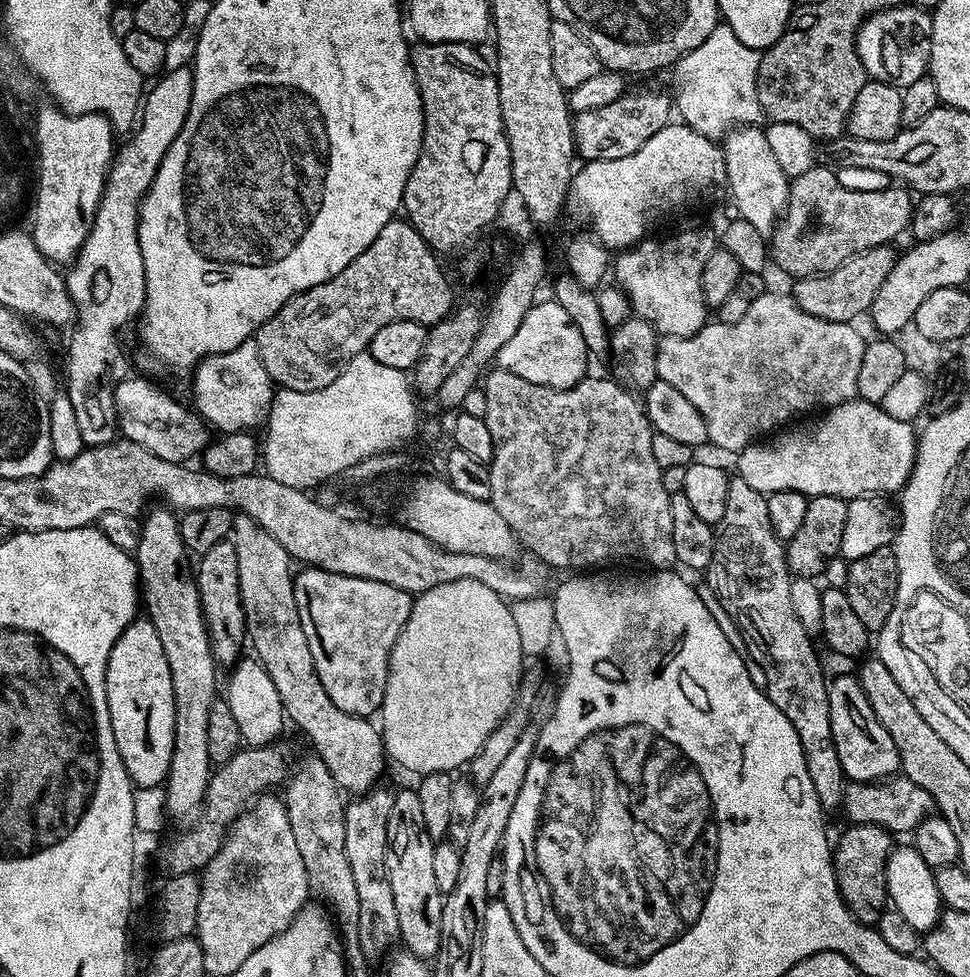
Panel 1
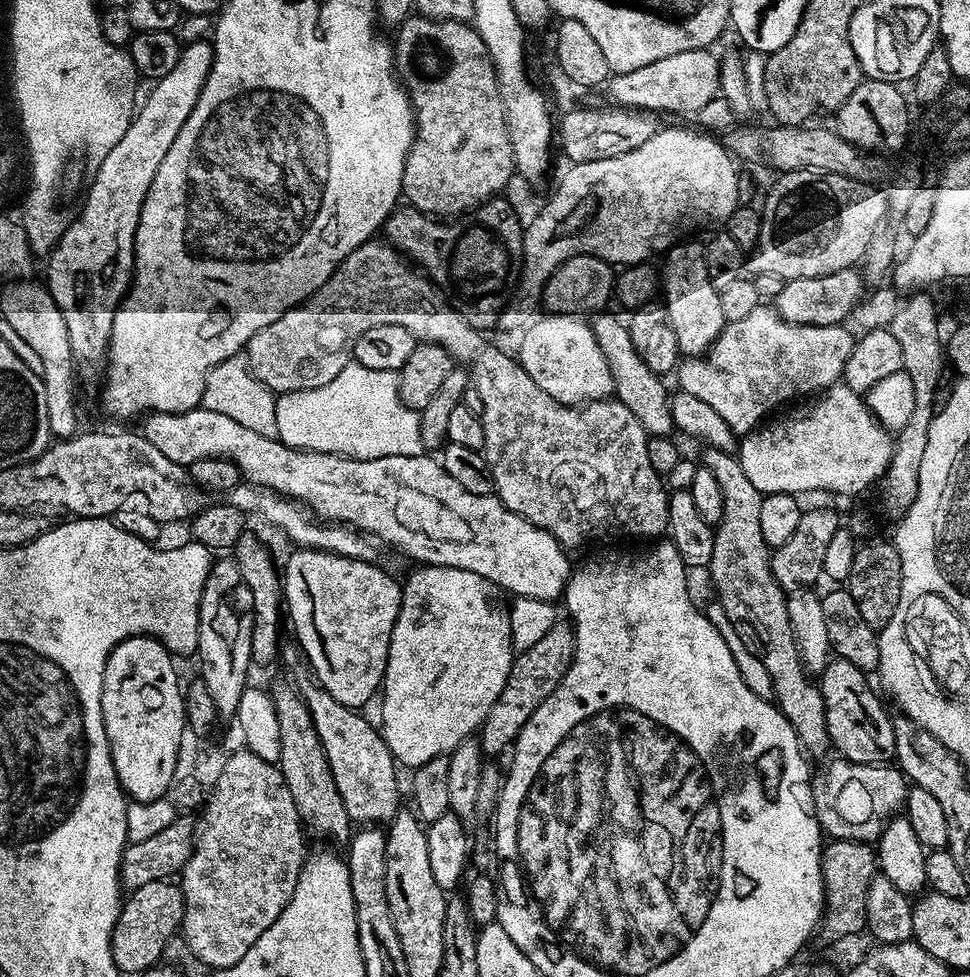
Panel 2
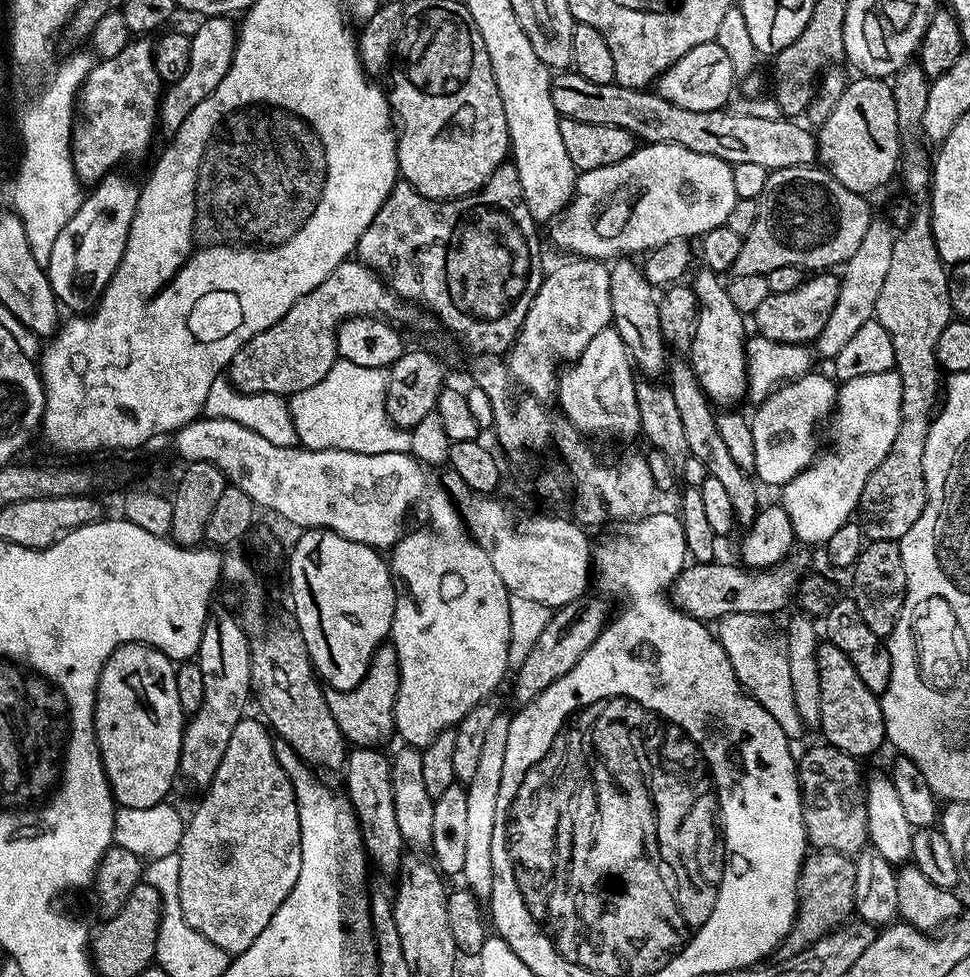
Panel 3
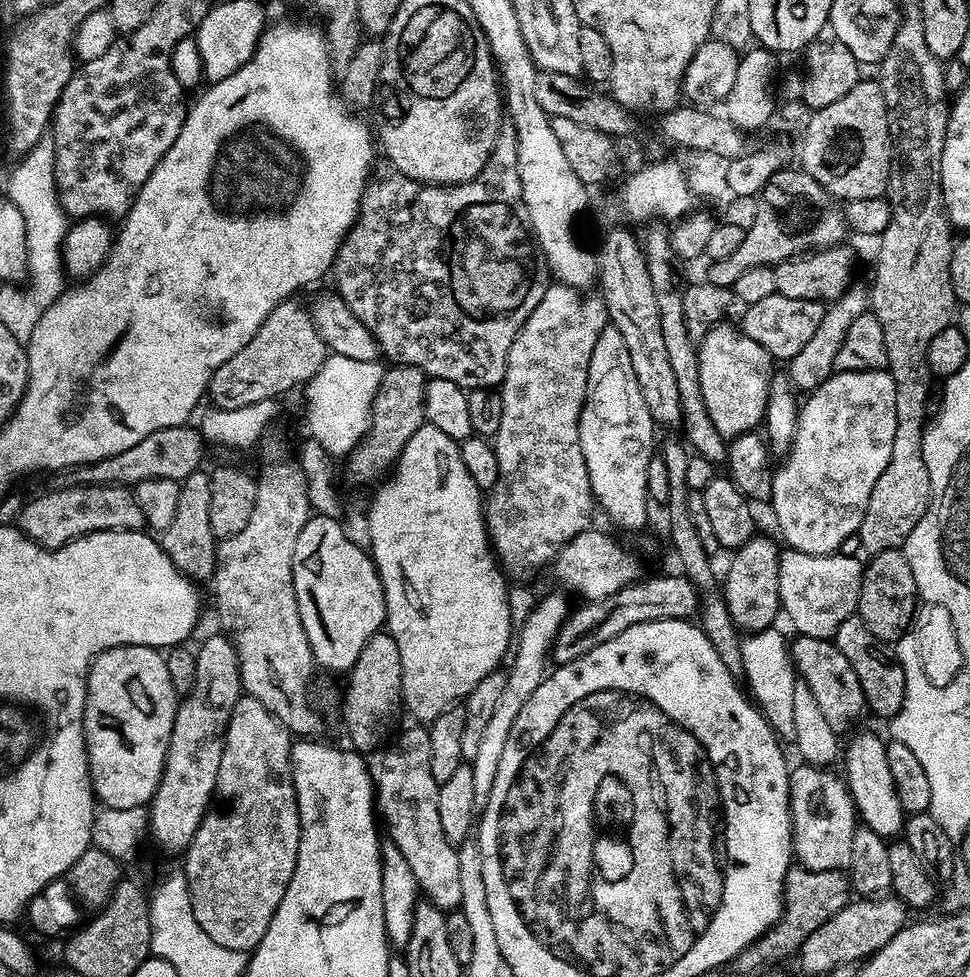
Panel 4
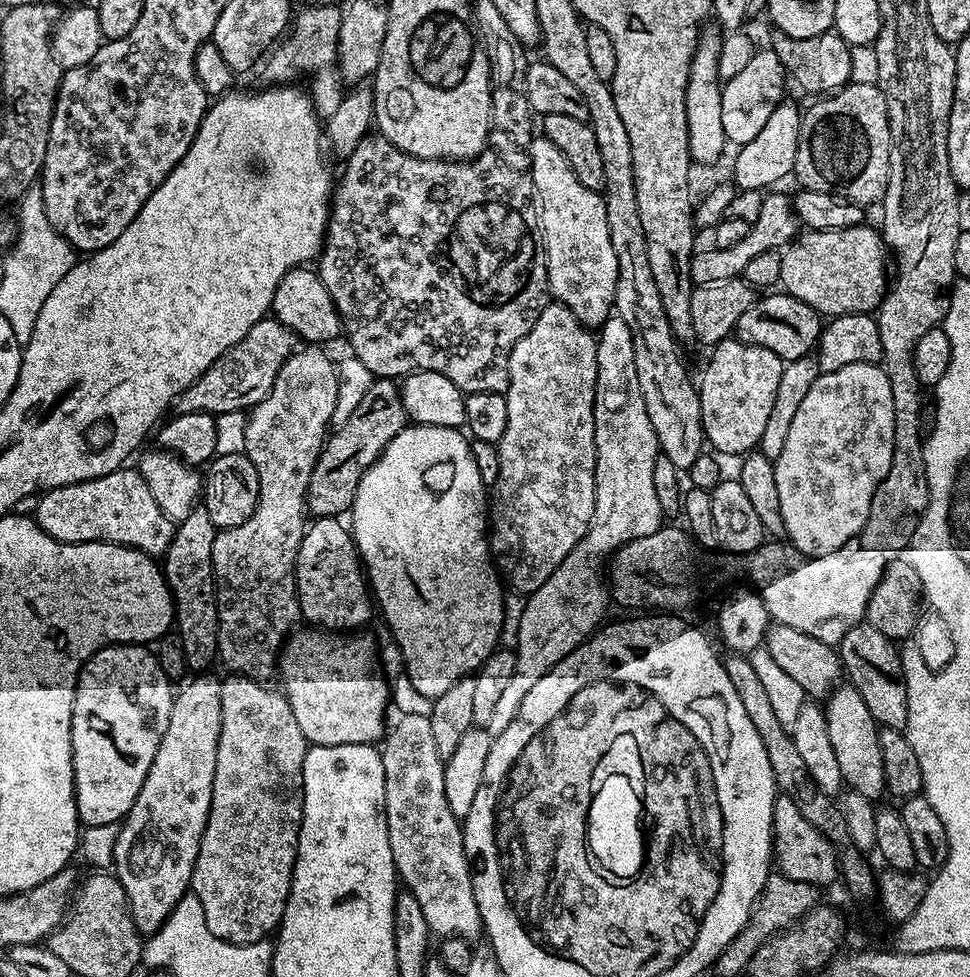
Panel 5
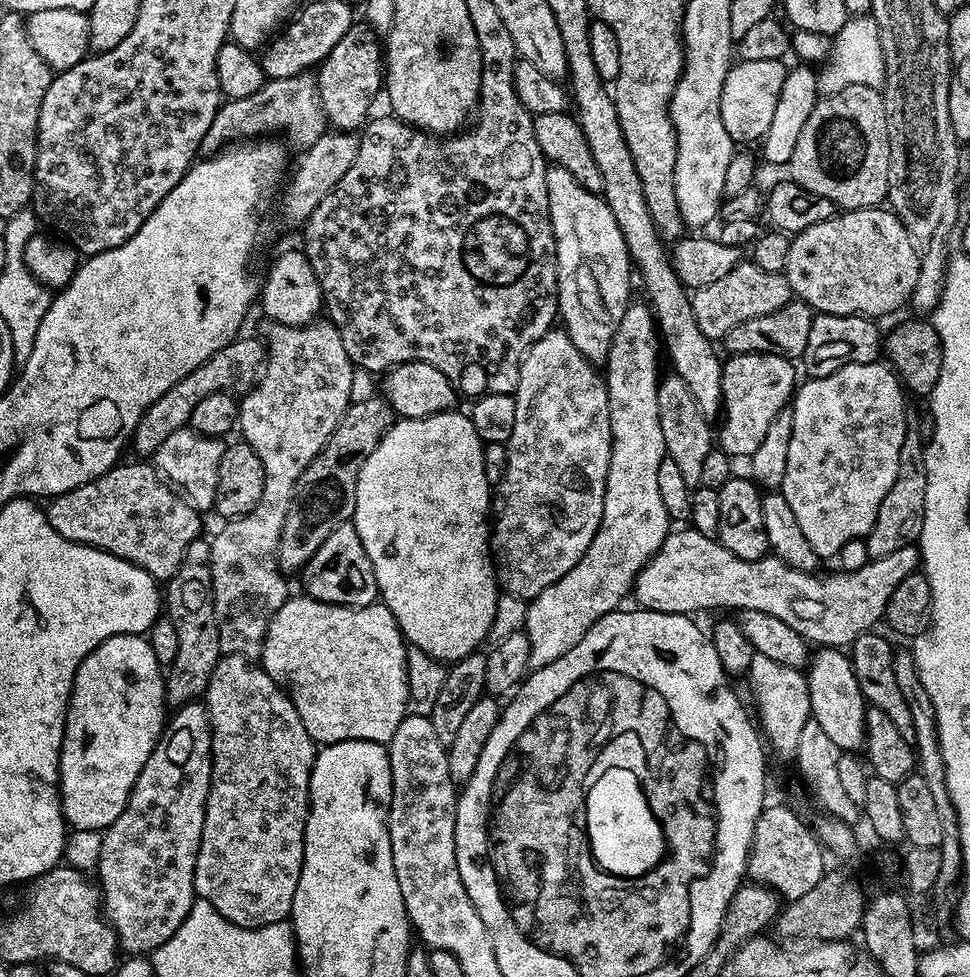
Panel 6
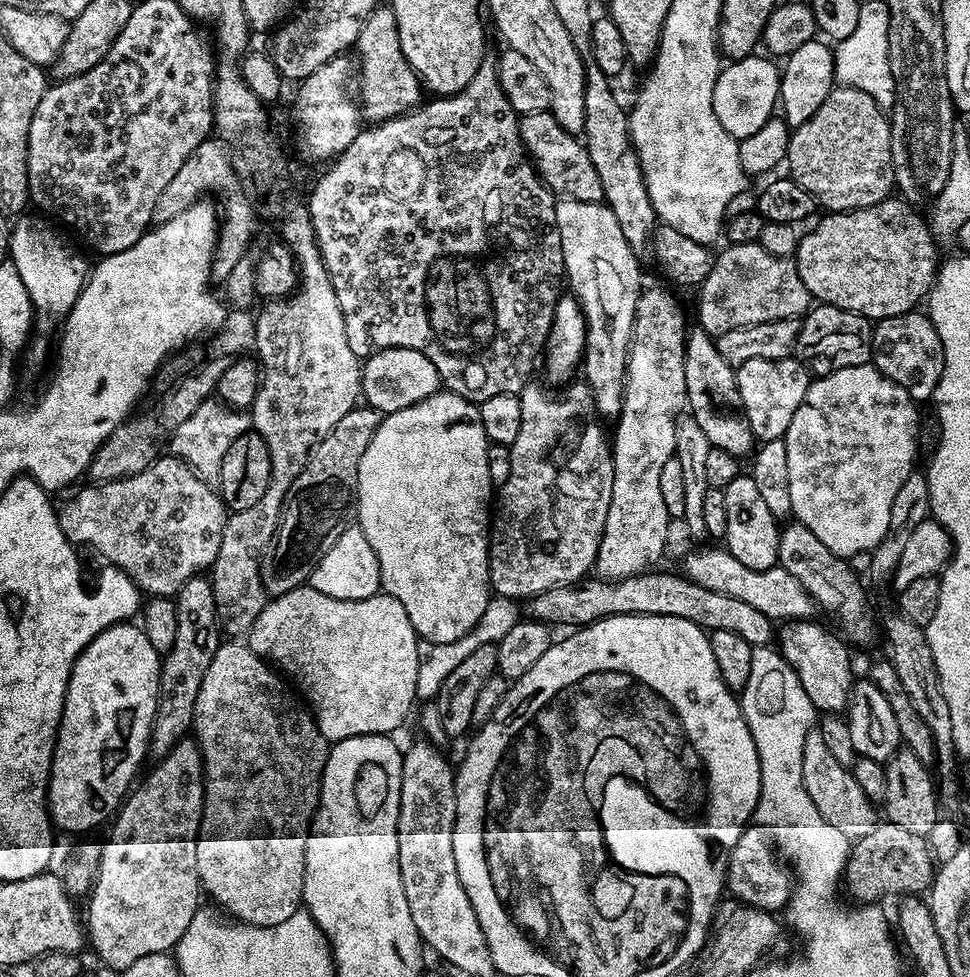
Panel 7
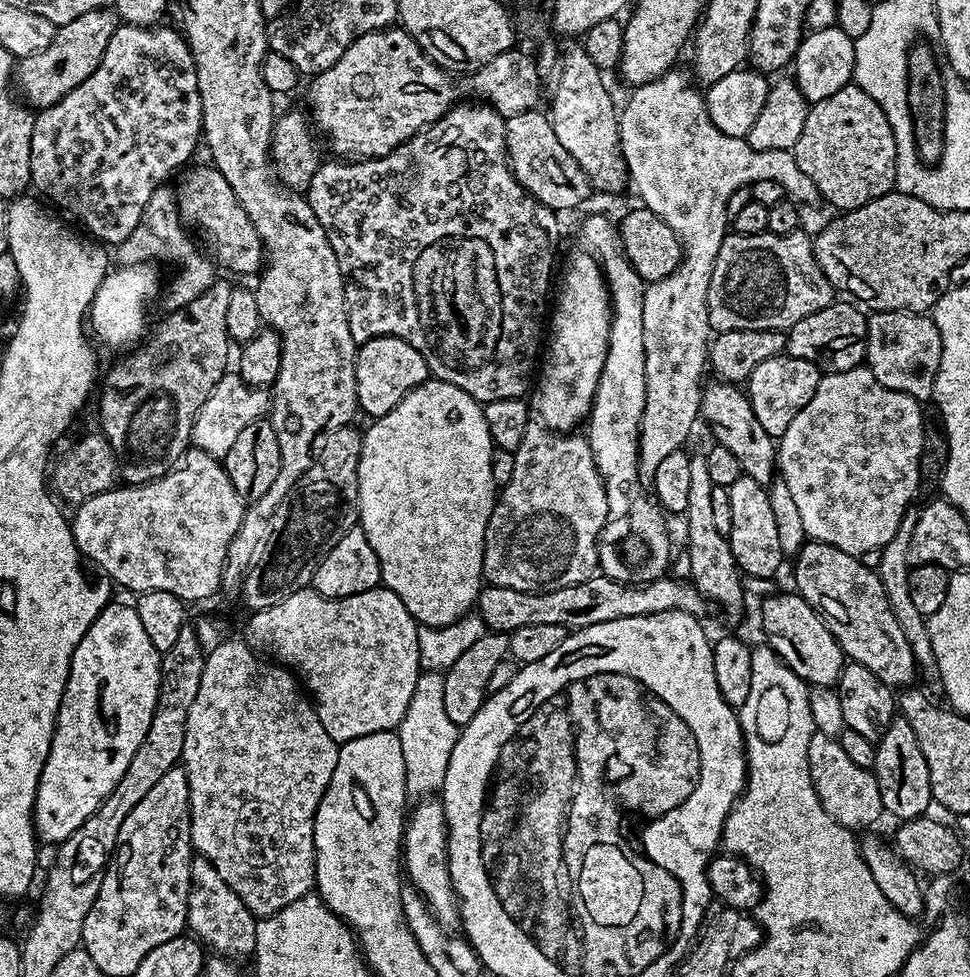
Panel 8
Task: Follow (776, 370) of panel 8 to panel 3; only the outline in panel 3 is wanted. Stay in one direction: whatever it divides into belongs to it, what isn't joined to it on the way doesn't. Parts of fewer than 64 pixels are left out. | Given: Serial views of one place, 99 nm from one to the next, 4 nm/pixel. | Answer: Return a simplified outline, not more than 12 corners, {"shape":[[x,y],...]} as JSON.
{"shape":[[701,267],[690,363],[716,406],[748,390],[745,313]]}

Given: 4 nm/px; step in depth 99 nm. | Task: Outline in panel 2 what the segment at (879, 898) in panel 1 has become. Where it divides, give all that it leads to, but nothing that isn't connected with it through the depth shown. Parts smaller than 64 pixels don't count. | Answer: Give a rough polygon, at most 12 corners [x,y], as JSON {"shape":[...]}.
{"shape":[[829,839],[820,853],[818,940],[866,928],[876,849]]}

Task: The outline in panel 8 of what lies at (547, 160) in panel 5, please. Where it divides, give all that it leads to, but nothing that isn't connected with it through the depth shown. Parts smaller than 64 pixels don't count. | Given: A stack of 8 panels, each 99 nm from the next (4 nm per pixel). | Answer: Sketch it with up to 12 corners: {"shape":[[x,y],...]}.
{"shape":[[588,216],[585,249],[611,301],[586,421],[606,490],[598,568],[649,584],[674,556],[640,478],[645,283],[615,223]]}

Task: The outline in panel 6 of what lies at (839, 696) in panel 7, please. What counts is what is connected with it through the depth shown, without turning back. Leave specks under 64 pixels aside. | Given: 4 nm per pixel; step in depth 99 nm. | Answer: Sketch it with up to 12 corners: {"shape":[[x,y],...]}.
{"shape":[[821,647],[806,669],[811,719],[841,753],[864,747],[851,659]]}

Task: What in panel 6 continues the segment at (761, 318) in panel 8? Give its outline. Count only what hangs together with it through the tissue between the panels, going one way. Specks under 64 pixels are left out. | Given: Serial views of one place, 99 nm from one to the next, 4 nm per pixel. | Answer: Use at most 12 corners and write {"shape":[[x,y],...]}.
{"shape":[[742,262],[691,293],[713,342],[793,299],[788,279]]}

